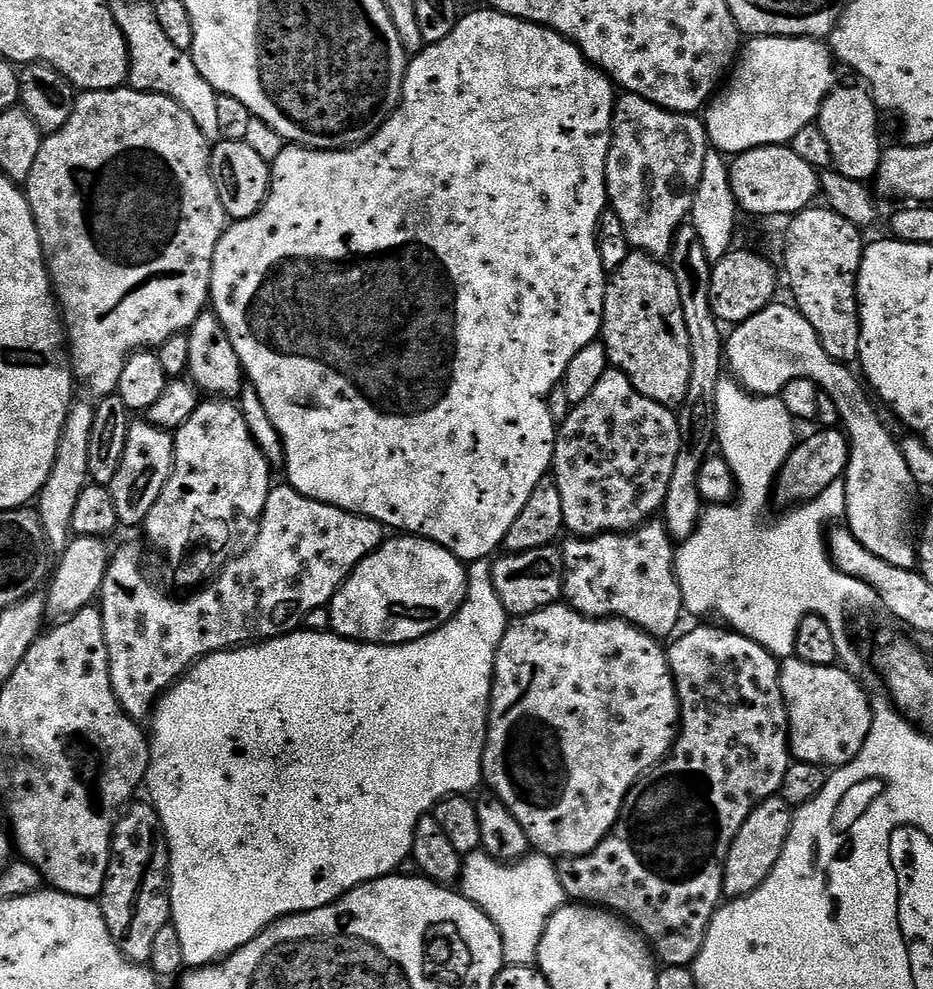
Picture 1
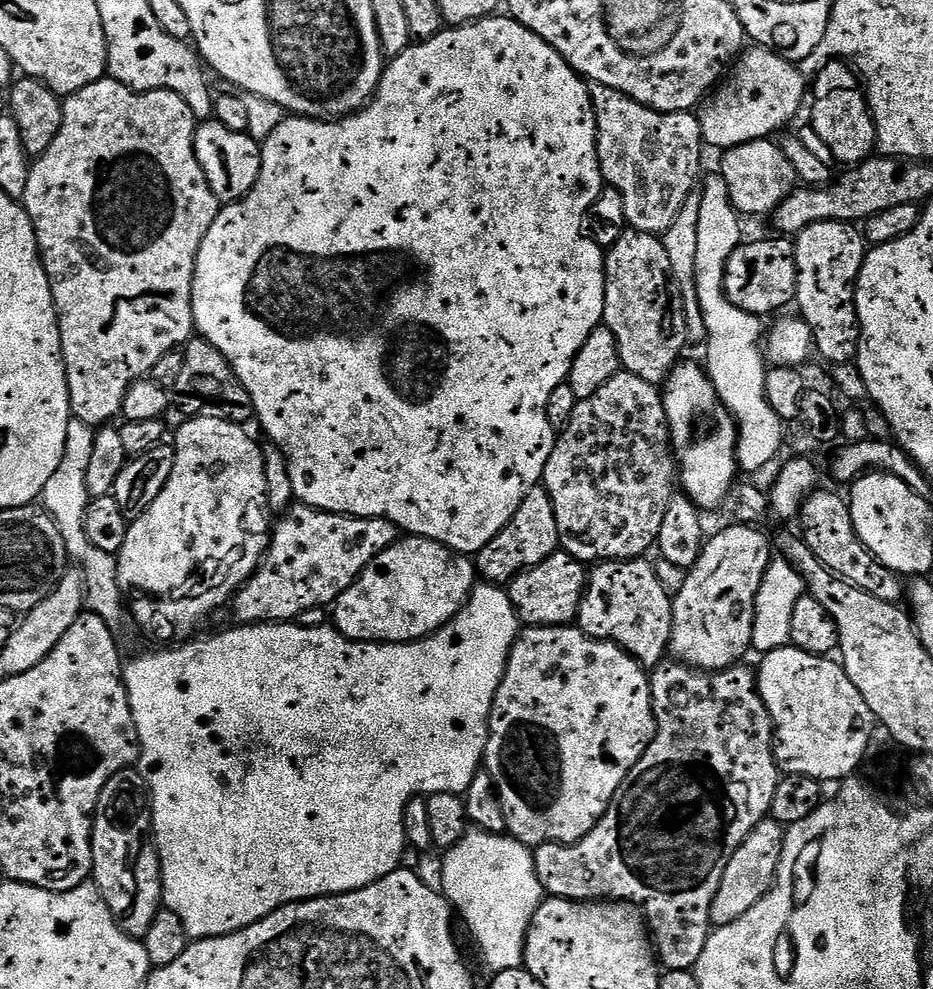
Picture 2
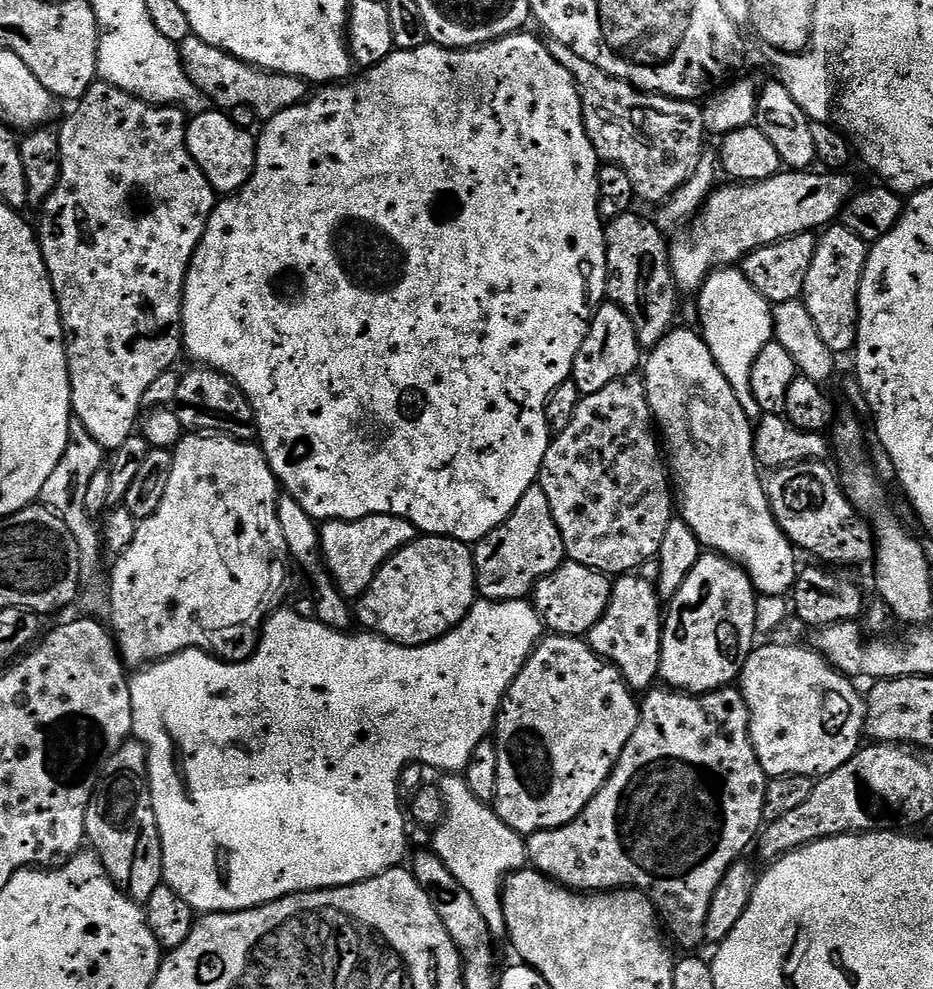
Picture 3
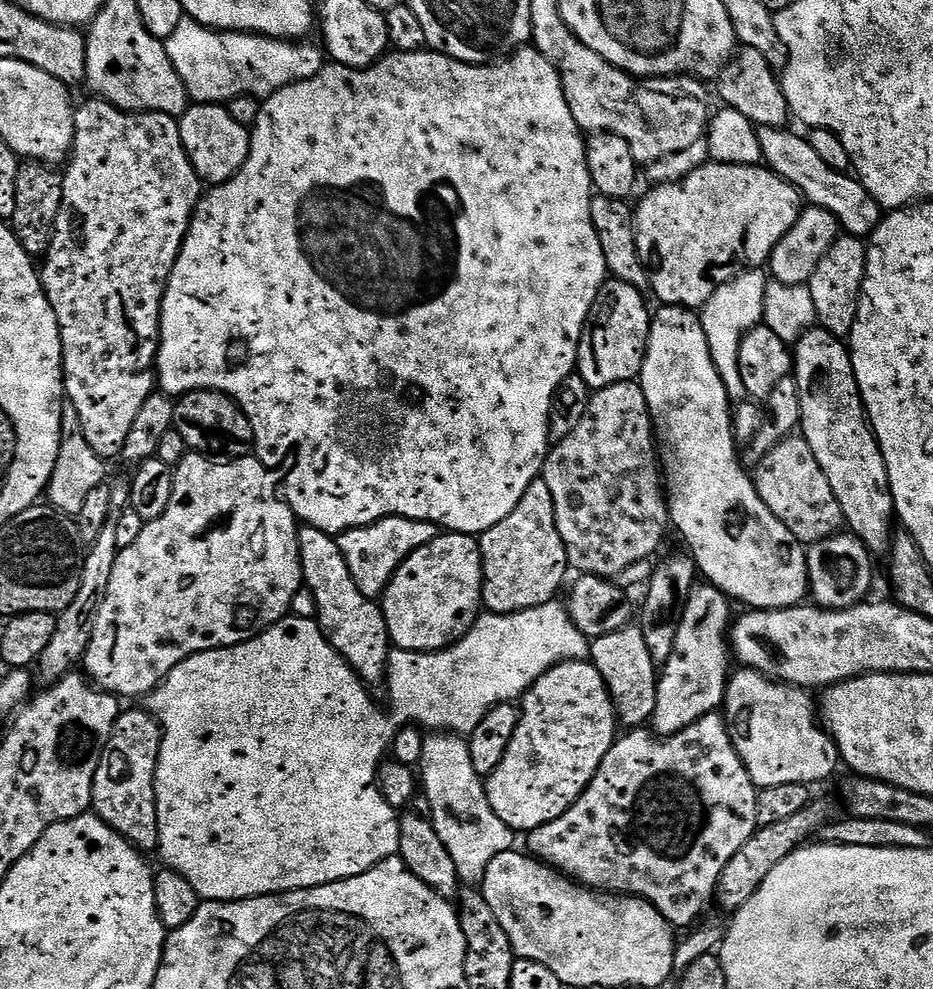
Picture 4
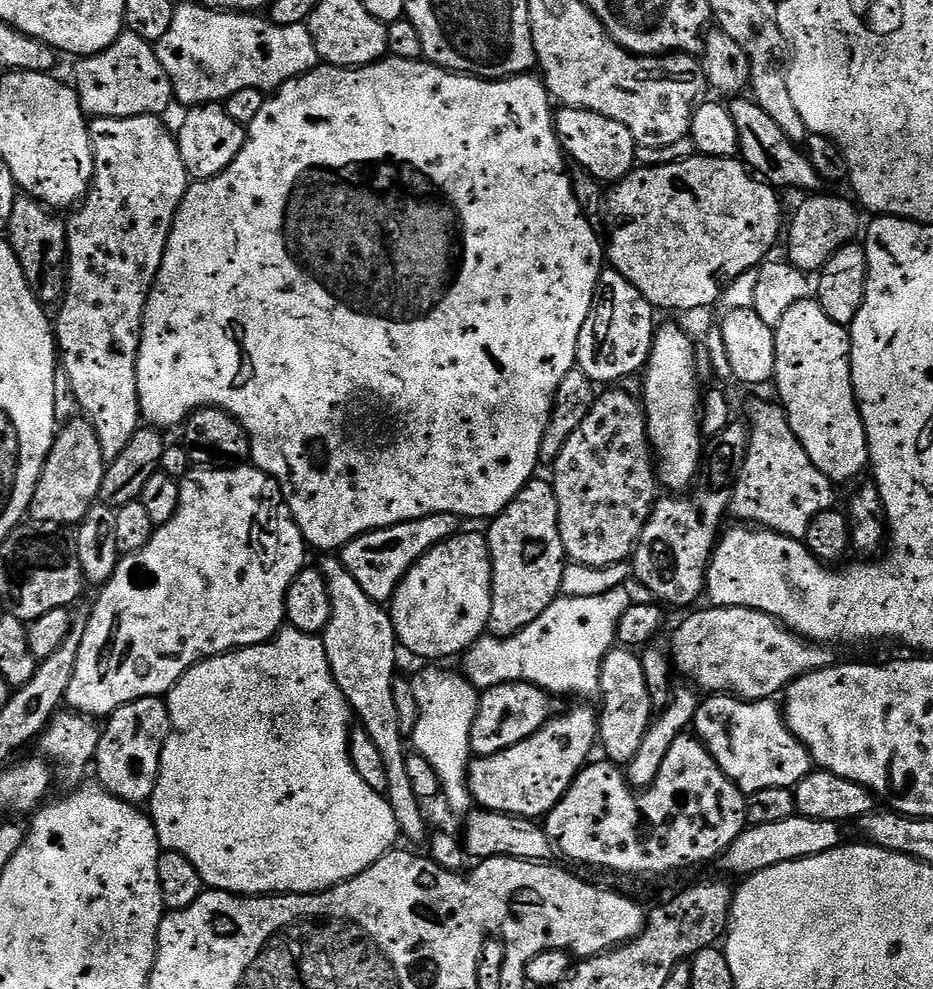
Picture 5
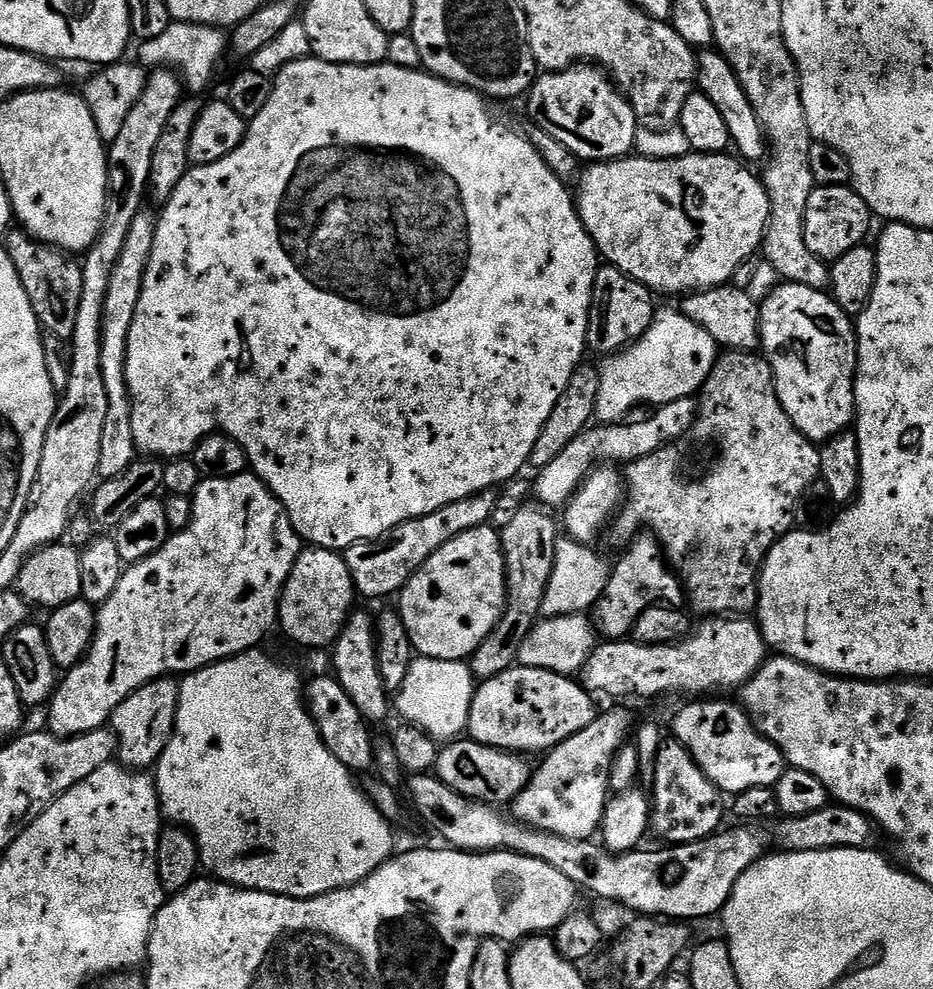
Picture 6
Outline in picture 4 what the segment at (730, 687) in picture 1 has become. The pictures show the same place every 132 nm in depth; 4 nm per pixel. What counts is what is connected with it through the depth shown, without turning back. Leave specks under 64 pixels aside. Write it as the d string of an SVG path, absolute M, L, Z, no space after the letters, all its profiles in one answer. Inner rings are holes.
M719 711L706 714L698 722L694 722L694 726L686 726L686 730L673 736L661 738L648 730L625 731L612 743L606 758L602 758L602 766L598 766L594 778L570 806L570 810L563 812L557 820L550 822L542 830L543 835L548 835L547 863L557 872L583 884L585 888L599 890L604 894L641 896L643 900L649 900L659 910L673 929L691 929L697 923L695 920L703 914L704 907L711 900L713 903L720 886L722 870L726 870L730 858L734 858L734 854L738 854L738 850L742 850L742 846L746 846L749 838L756 833L758 827L756 822L758 818L757 791L756 783L750 778L742 758L738 758L738 754L734 750L734 742L728 733L728 723L724 721L724 717Z

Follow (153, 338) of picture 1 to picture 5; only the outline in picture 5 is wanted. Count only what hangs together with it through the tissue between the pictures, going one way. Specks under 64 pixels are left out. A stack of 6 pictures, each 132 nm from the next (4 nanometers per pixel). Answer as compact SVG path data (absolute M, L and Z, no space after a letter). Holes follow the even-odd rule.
M98 116L89 123L88 133L94 154L92 184L82 203L71 213L73 216L66 220L68 289L64 291L64 299L59 301L60 313L54 316L54 331L62 357L62 370L70 378L83 419L94 426L98 446L102 446L102 458L106 462L118 458L142 426L136 363L144 311L148 291L152 289L162 266L176 211L190 183L186 166L182 166L182 154L173 129L171 132L164 128L162 121L160 116Z

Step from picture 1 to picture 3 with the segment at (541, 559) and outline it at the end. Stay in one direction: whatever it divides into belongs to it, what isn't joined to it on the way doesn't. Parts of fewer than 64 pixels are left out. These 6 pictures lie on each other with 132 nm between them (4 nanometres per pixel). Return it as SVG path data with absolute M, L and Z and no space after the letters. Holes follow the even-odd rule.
M568 560L558 570L537 582L530 602L536 607L536 613L549 633L584 638L606 614L606 606L612 597L612 585L613 581L605 573Z

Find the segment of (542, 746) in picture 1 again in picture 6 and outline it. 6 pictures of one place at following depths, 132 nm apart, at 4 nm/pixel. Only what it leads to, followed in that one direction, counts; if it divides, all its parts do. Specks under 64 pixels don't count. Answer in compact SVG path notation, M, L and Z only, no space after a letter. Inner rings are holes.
M457 738L439 749L434 774L446 782L450 790L466 798L493 806L508 806L532 779L533 765L524 760L527 759L523 755L514 752L503 752L501 748L491 748L471 738Z

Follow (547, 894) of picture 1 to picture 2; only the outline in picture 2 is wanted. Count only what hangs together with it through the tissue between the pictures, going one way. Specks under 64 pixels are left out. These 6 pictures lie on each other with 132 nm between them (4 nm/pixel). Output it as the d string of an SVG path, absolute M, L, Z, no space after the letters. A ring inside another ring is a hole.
M469 830L457 844L443 853L444 865L440 868L441 885L439 884L442 895L458 913L459 919L461 916L465 926L472 931L472 936L480 947L480 956L492 967L493 973L518 968L525 963L524 948L528 944L532 915L546 896L546 888L540 885L540 876L536 873L536 860L532 857L532 852L529 845L507 834Z

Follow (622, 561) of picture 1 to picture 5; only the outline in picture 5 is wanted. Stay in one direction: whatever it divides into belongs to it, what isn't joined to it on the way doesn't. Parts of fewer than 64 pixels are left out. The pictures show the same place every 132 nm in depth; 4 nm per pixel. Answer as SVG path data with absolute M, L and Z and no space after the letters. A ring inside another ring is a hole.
M614 646L611 650L606 654L606 658L602 662L602 674L600 675L600 690L598 693L598 701L600 700L600 704L598 703L598 744L602 749L604 747L603 755L607 757L607 759L611 760L612 763L618 764L621 766L626 766L629 762L634 758L634 754L638 754L638 750L642 747L642 738L646 738L646 734L648 733L648 727L651 726L652 721L654 719L654 711L650 702L649 691L646 688L646 675L643 673L643 666L641 662L641 657L637 655L633 649L627 646Z

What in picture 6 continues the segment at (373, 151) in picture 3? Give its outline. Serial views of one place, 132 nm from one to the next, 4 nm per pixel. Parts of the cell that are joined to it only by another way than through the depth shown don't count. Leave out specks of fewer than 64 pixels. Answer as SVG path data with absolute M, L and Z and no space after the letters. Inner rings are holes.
M305 58L290 62L275 73L270 102L266 102L262 114L258 114L248 124L248 133L233 152L226 154L218 162L197 164L189 167L188 173L178 182L172 197L162 205L156 221L154 250L142 278L142 290L138 294L138 306L134 310L134 322L130 326L124 373L128 383L128 397L132 400L132 421L134 422L134 442L141 453L152 458L184 458L193 452L202 438L213 432L223 432L234 438L246 450L251 471L264 481L266 487L280 499L280 505L288 512L290 522L301 541L317 548L347 550L363 540L376 540L402 522L442 510L462 498L470 498L475 492L495 489L495 484L504 484L520 472L523 464L532 458L534 442L550 418L550 410L562 398L562 390L570 382L570 374L585 359L588 348L588 319L592 305L594 278L598 267L596 244L584 228L576 202L569 185L556 177L554 170L546 166L542 154L534 150L523 131L515 132L504 124L499 124L488 113L485 97L461 84L452 84L433 76L427 70L406 70L390 63L382 64L331 64L325 60Z

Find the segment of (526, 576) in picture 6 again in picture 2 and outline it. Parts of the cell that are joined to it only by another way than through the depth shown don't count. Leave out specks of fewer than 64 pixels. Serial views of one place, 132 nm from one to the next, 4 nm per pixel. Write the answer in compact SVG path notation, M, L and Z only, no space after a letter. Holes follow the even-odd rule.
M537 486L522 498L522 506L506 522L506 526L482 551L475 553L474 563L481 581L497 586L507 585L519 572L538 566L550 554L560 548L558 534L558 518L554 518L554 506L550 502L550 494L543 486Z

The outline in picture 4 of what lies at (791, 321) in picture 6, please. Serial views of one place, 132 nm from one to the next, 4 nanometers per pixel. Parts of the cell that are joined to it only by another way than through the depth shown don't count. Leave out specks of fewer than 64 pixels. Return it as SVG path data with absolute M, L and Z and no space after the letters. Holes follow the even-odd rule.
M815 326L801 334L794 344L792 367L802 406L799 435L808 443L810 450L814 450L814 458L818 458L818 466L822 466L822 474L826 474L826 479L830 481L830 490L834 490L834 498L838 498L838 506L842 506L847 531L858 537L868 547L869 552L887 553L892 547L894 532L892 491L888 485L888 471L886 462L882 458L882 450L878 446L876 435L872 433L868 415L864 413L860 387L854 378L849 345L841 337Z

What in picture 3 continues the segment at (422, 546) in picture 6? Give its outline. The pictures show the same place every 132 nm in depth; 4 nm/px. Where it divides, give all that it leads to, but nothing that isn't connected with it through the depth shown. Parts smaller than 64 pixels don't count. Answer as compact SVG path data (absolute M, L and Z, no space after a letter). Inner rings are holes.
M367 516L357 520L329 520L320 528L320 551L328 573L336 582L336 589L349 602L359 600L360 595L374 582L374 574L398 550L416 539L418 530L406 518L397 516Z

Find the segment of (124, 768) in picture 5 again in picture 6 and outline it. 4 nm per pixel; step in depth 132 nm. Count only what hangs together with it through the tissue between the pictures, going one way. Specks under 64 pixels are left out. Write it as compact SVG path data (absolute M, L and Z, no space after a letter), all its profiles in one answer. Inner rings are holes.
M172 678L152 680L134 690L126 702L119 704L110 721L110 727L116 734L119 763L133 770L151 769L166 750L172 731L176 729L176 711L179 705L180 686Z

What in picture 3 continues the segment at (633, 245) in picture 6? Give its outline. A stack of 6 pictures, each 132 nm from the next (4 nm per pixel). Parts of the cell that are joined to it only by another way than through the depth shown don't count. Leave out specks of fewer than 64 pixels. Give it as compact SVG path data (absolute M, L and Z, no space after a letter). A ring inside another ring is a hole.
M781 170L777 176L768 180L760 180L756 184L743 182L728 182L728 185L717 187L708 199L704 201L704 207L696 213L691 221L692 234L681 241L672 240L668 250L668 261L672 267L672 277L676 279L677 289L681 293L699 293L705 280L718 268L736 266L749 256L754 250L758 250L767 244L776 244L800 232L823 230L833 223L832 220L841 215L845 204L853 195L852 180L848 174L825 174L817 170Z

